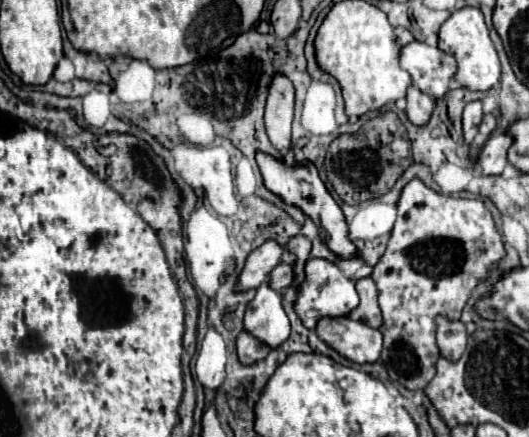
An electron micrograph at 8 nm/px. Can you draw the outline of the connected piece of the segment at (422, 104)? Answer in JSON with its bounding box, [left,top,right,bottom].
[405,85,435,125]

